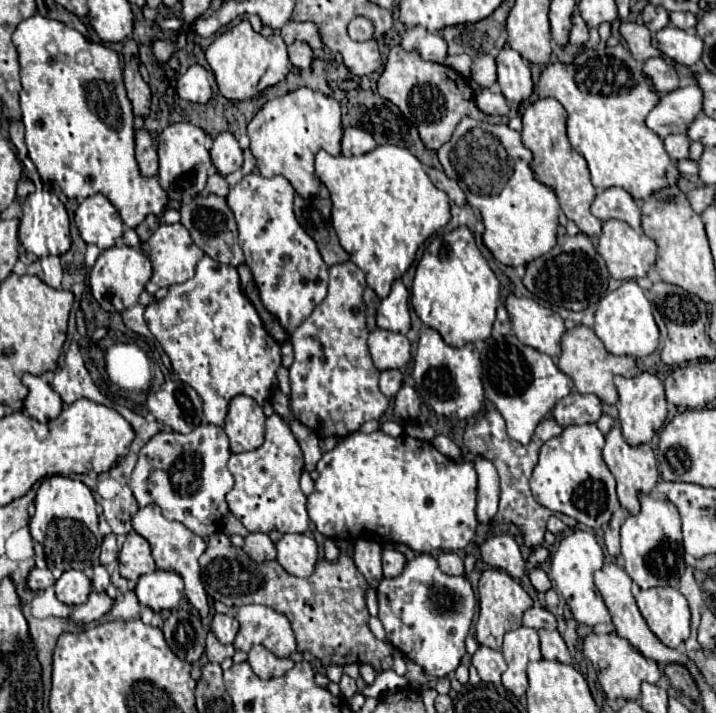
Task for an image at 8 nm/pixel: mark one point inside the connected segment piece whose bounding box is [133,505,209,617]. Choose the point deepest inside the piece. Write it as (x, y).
(175, 548)

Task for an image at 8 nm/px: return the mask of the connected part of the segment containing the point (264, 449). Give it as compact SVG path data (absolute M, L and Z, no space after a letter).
M275 413L265 423L265 443L247 453L231 455L229 471L235 479L233 489L227 493L231 513L251 533L305 533L309 527L309 515L305 509L305 493L299 487L303 471L303 453L289 425Z

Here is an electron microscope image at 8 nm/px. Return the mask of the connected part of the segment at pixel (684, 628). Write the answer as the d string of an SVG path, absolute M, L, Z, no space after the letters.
M659 587L639 591L635 601L649 629L663 645L677 649L689 637L691 613L687 599L677 589Z

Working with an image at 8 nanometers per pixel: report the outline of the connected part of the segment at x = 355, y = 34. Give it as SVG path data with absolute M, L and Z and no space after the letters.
M355 17L349 23L349 37L355 41L369 41L373 39L373 23L365 17Z

